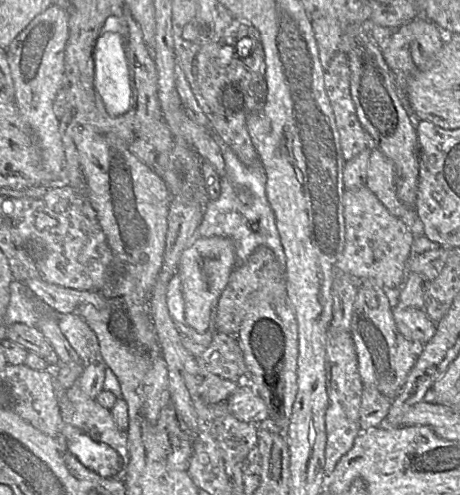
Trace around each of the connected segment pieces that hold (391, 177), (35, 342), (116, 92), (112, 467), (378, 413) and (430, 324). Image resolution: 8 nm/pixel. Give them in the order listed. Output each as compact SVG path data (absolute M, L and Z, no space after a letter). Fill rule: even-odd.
M378 149L371 152L365 186L393 216L408 227L414 237L423 235L424 226L415 208L403 204L397 196L394 164Z
M14 323L7 328L5 338L24 347L28 352L36 353L51 368L58 365L58 357L55 351L38 327Z
M103 33L96 42L95 88L111 114L123 115L134 106L135 90L119 33Z
M81 432L79 441L72 444L72 454L101 477L111 478L119 470L116 452L105 444L95 442L84 432Z
M364 387L359 412L361 432L381 427L391 405L392 400L381 394L376 388Z
M395 305L392 314L399 332L410 341L425 344L436 333L436 322L423 309Z

